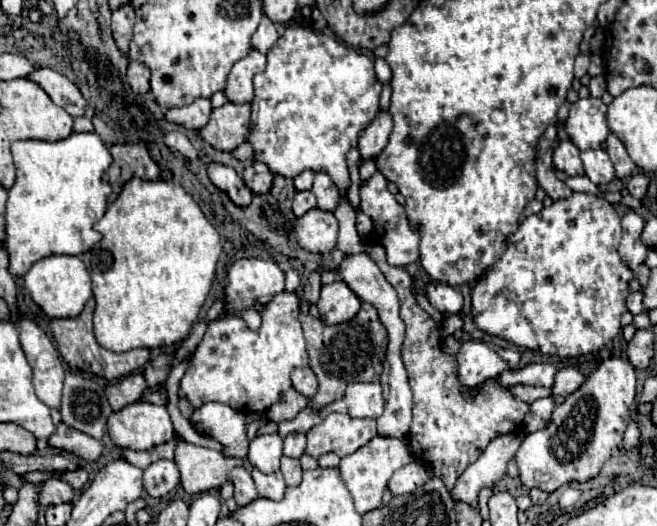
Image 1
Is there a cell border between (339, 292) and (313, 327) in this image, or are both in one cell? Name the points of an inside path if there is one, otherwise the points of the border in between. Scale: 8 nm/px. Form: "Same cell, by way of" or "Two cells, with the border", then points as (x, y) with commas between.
Two cells, with the border (316, 315), (327, 326), (342, 324), (349, 322), (359, 313), (362, 303)

